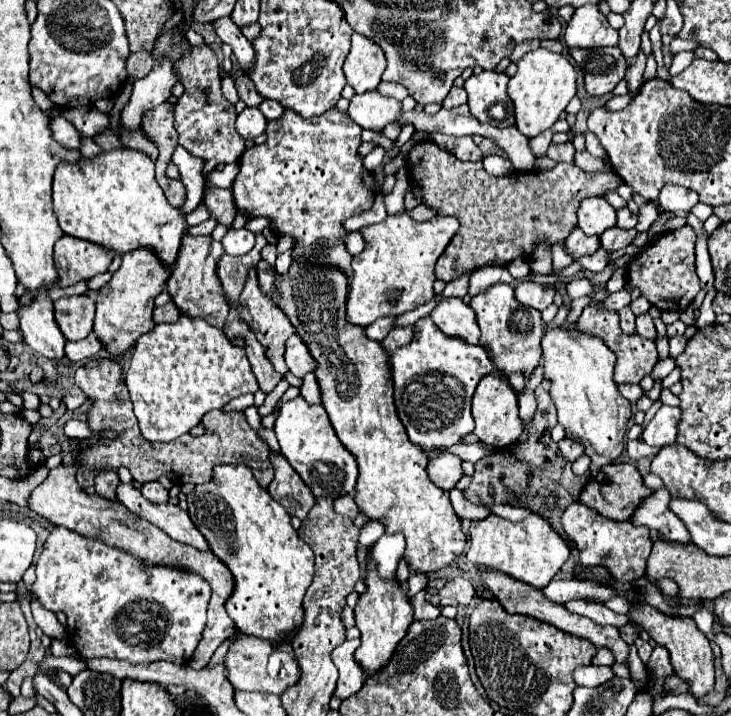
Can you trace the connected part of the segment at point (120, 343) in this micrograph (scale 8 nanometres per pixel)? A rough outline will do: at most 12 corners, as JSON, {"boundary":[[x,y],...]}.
{"boundary":[[149,247],[123,255],[93,325],[109,355],[155,327],[169,267]]}

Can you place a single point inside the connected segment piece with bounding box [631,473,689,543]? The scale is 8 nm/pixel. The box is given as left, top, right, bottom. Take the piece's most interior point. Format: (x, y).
(653, 512)

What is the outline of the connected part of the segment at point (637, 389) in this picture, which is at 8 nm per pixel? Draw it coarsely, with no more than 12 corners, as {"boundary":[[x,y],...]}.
{"boundary":[[618,384],[621,395],[635,403],[645,395],[639,384]]}

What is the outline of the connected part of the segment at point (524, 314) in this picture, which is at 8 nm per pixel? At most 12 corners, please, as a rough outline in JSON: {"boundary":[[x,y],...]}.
{"boundary":[[489,287],[469,303],[497,371],[531,377],[543,321],[513,287]]}

